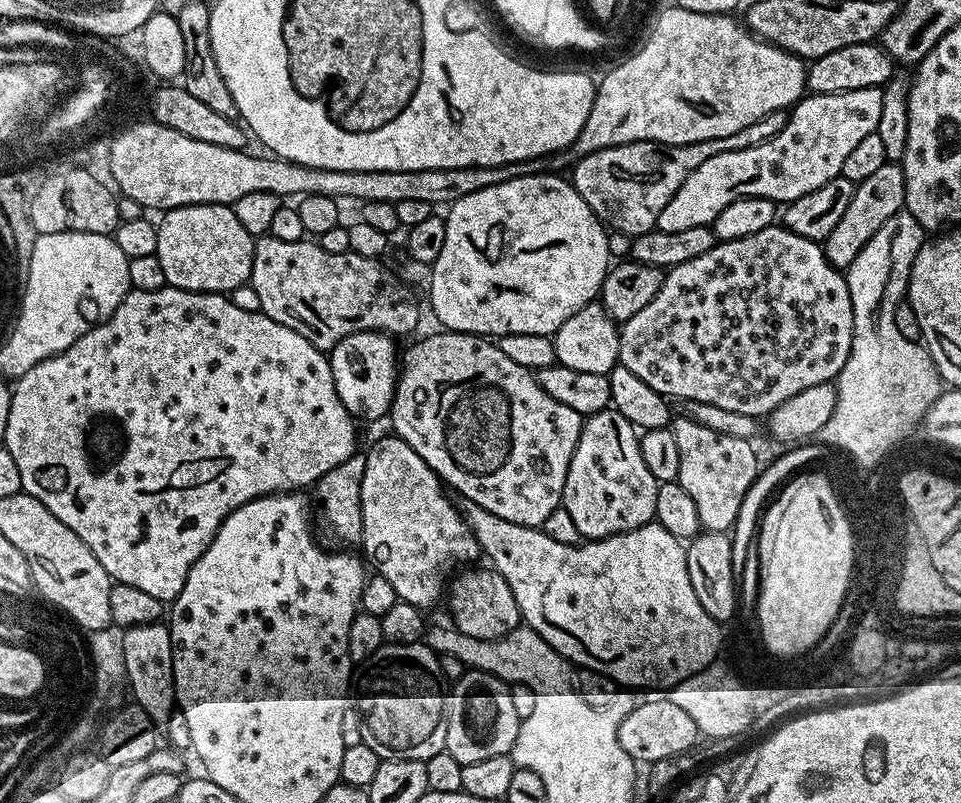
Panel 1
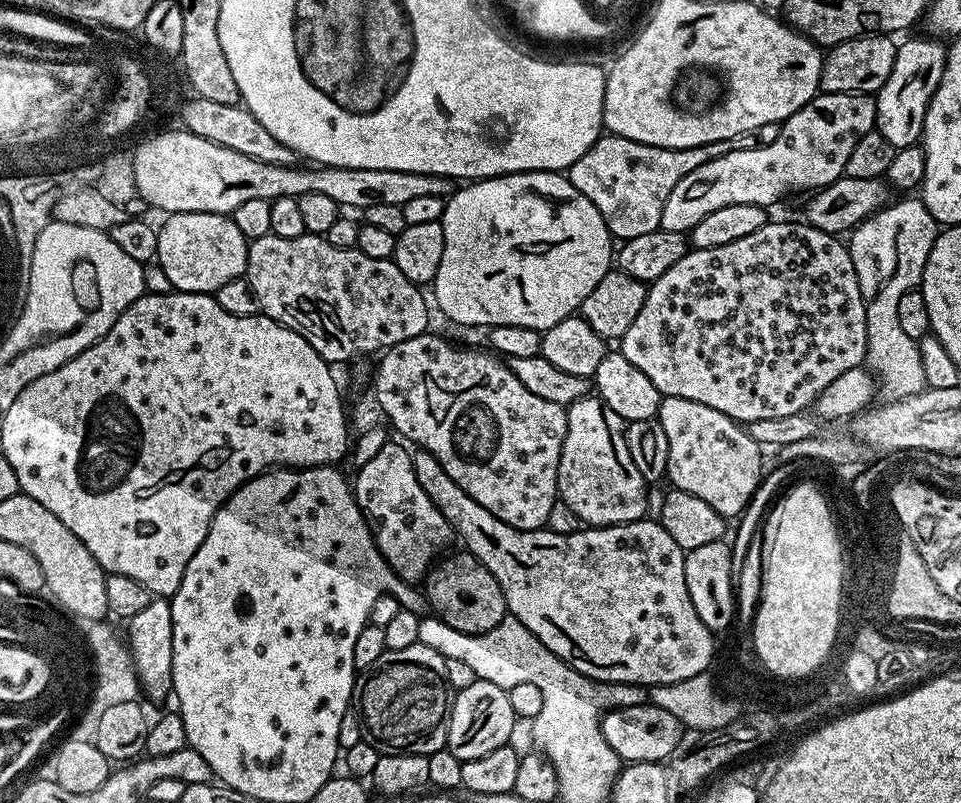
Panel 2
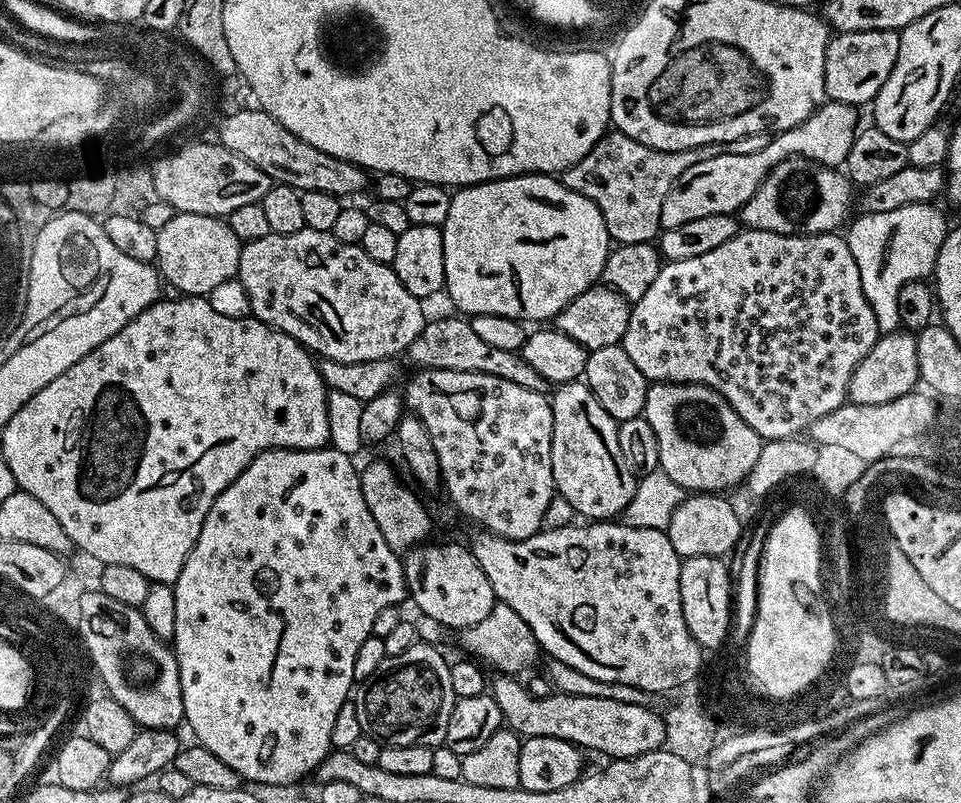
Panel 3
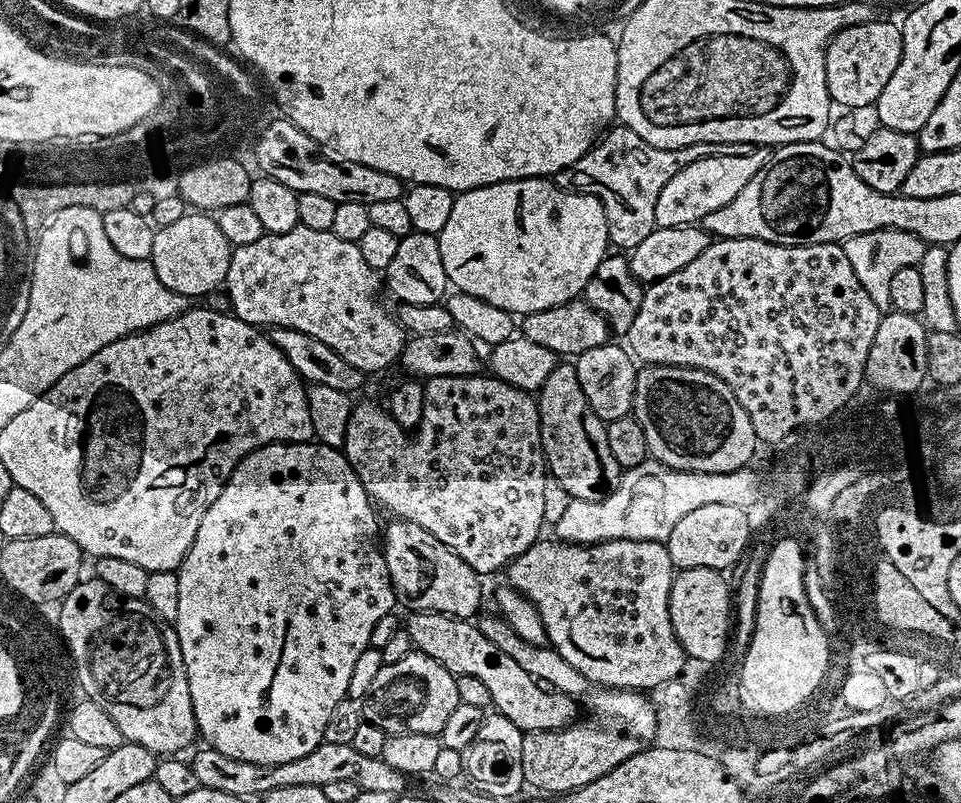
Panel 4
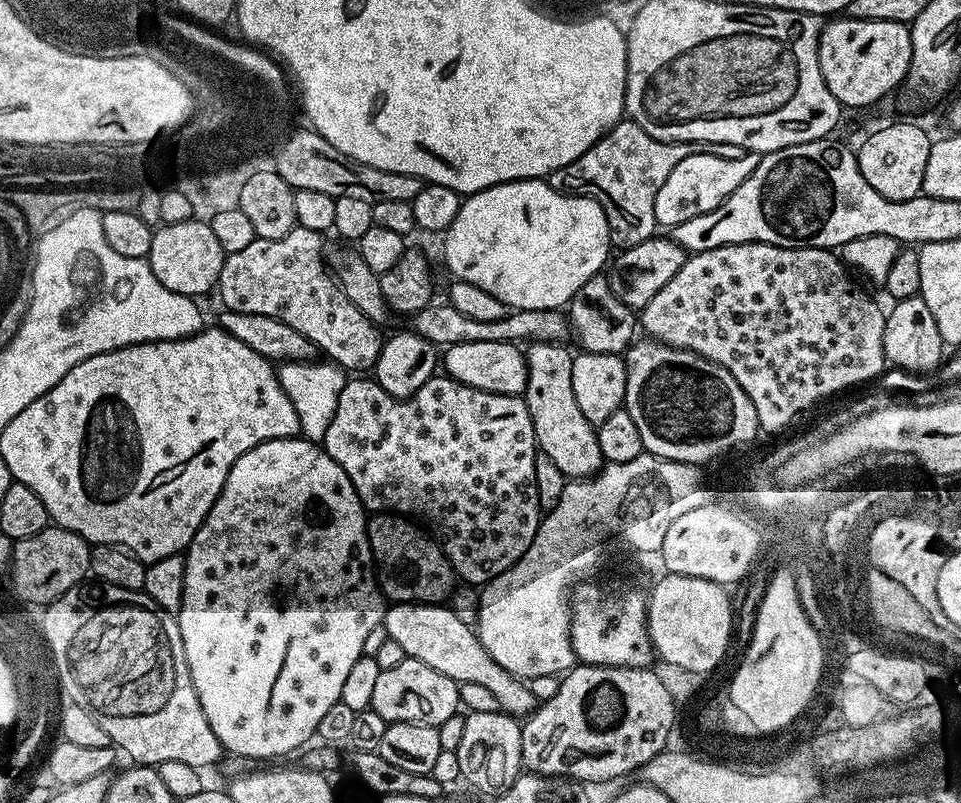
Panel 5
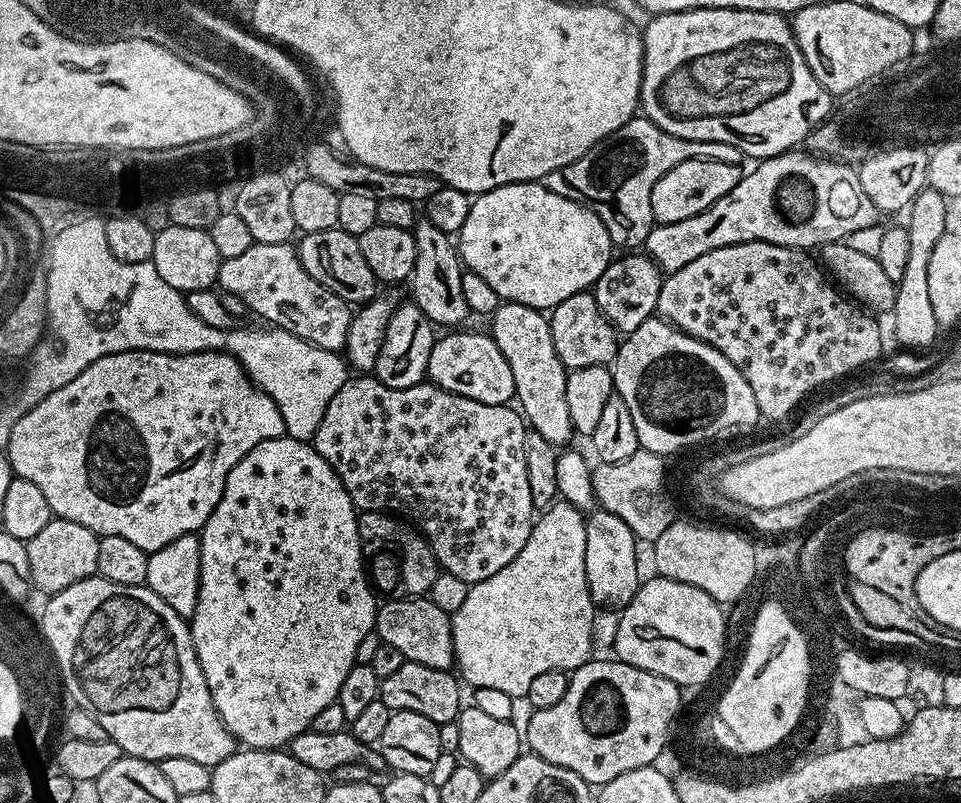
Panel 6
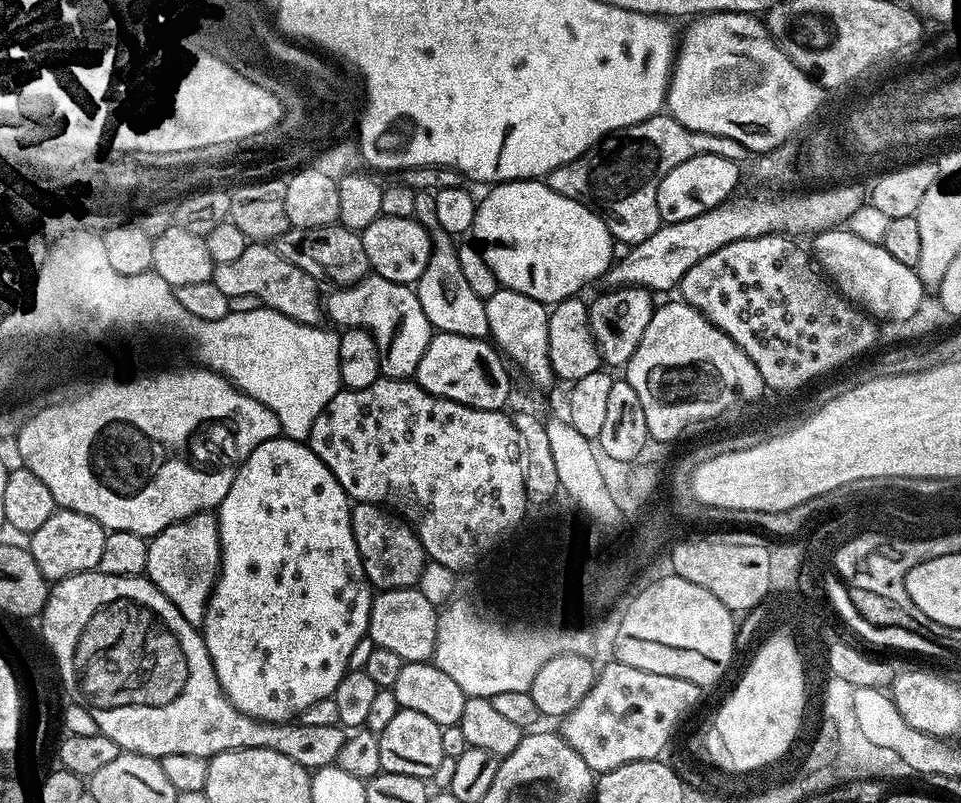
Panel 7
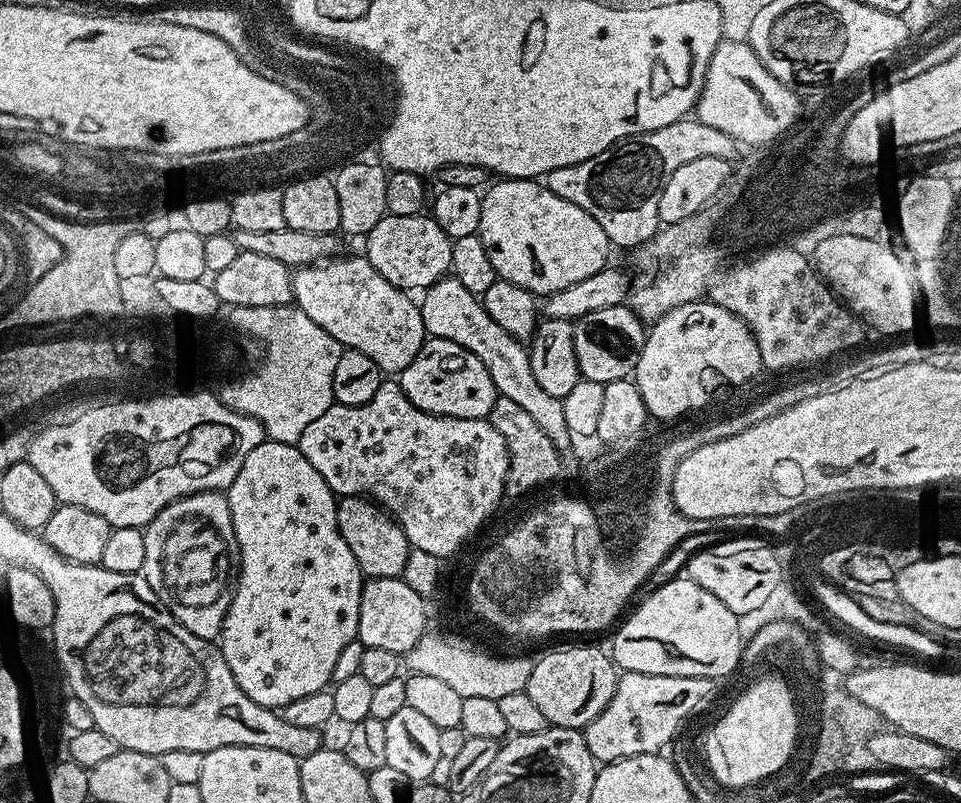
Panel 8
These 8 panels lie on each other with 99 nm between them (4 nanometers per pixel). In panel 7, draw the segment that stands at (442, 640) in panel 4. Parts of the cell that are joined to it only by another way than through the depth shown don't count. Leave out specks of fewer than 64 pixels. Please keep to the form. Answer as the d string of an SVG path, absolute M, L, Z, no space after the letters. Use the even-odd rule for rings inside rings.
M419 587L386 589L372 597L367 639L377 648L394 650L398 658L409 664L432 660L436 645L436 617L438 608L420 593Z

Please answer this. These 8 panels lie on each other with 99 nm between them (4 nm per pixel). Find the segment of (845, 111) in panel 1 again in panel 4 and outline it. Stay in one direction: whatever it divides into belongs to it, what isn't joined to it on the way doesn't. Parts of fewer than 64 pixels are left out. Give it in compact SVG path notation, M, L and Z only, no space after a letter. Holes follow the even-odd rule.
M753 150L750 154L734 158L707 156L698 162L690 162L690 166L678 170L678 174L674 174L674 178L670 178L670 182L666 182L666 186L662 186L658 194L658 202L654 206L656 227L699 225L711 211L726 206L738 196L738 192L765 164L766 156L760 152L763 151Z

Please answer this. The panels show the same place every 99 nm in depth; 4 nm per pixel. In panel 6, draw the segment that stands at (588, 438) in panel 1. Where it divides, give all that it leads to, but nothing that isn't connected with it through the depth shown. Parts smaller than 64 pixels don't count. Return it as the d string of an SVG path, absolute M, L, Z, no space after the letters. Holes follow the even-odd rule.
M504 302L501 303L500 309L492 313L490 317L490 323L492 323L490 335L498 346L498 350L502 350L502 358L506 358L506 362L510 362L510 371L514 374L514 386L516 387L515 399L520 400L518 408L527 427L533 432L542 434L542 438L546 438L546 442L550 442L554 446L564 446L568 444L567 440L574 436L569 407L567 406L569 369L565 368L558 358L558 350L554 350L554 338L550 334L548 322L549 317L539 308Z

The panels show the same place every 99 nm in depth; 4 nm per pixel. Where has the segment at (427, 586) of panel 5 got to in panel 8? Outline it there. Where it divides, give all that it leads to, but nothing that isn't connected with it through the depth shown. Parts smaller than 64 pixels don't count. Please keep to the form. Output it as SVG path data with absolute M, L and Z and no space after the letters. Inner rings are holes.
M345 496L337 503L336 517L339 532L353 551L367 579L398 578L403 575L412 547L400 524L381 506L364 496Z

